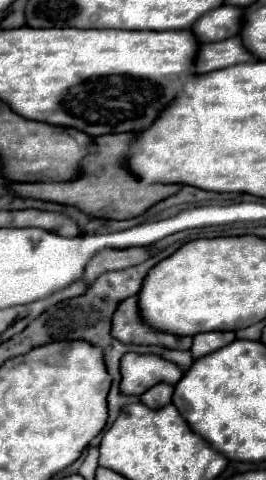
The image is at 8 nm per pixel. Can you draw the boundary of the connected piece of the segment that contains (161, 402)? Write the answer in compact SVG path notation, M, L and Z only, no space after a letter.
M157 384L141 396L141 402L149 408L163 408L171 402L171 392L173 392L171 384Z

